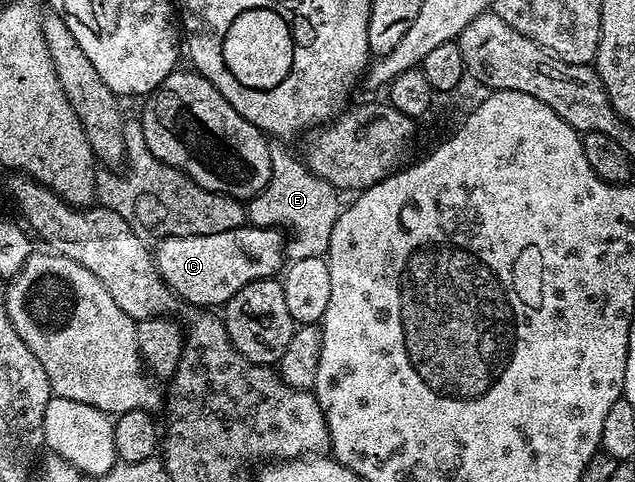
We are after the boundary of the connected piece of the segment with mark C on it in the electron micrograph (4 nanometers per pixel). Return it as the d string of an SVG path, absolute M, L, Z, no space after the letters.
M242 226L219 234L166 236L158 244L161 245L155 248L155 259L163 282L167 282L178 301L186 300L193 304L189 306L201 310L220 309L243 286L276 277L287 260L287 240L279 228Z

